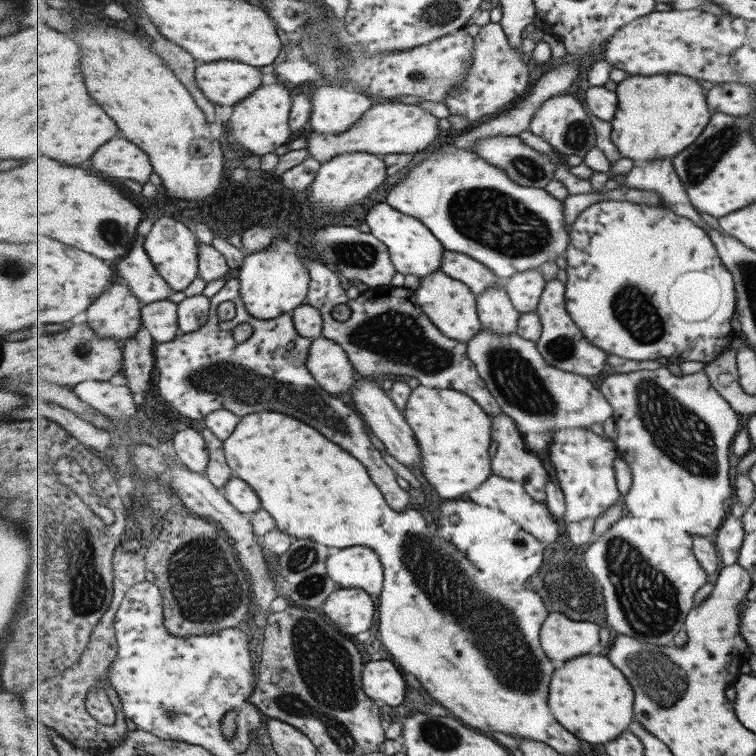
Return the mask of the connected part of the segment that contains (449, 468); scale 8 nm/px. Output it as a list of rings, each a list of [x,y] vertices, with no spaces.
[[[419,386],[411,392],[405,414],[419,438],[423,476],[443,498],[461,498],[463,494],[478,489],[494,473],[489,454],[493,444],[491,420],[471,396],[453,389],[431,390]]]

